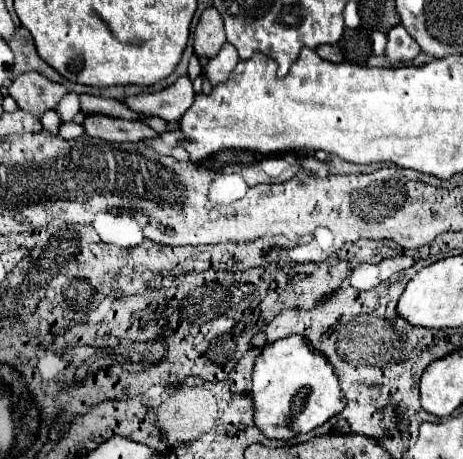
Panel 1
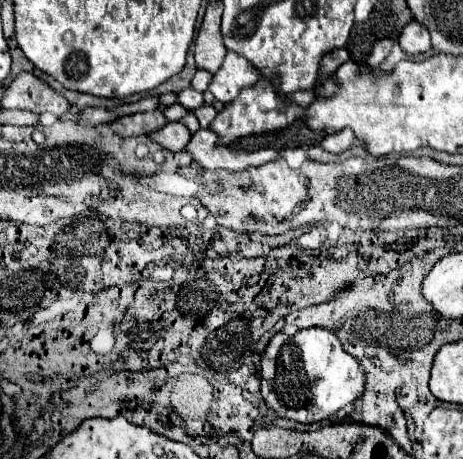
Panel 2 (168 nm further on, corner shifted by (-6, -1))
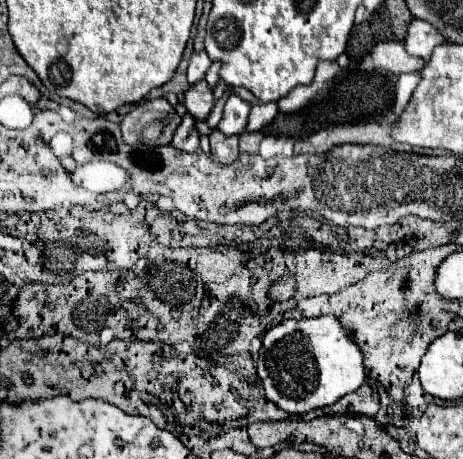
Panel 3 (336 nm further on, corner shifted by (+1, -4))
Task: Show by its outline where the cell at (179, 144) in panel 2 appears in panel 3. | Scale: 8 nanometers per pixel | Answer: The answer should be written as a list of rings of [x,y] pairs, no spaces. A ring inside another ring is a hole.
[[[186,113],[182,117],[180,127],[176,129],[176,133],[172,137],[172,147],[180,149],[180,151],[186,151],[186,153],[192,153],[200,147],[198,137],[200,137],[200,133],[194,129],[194,119],[192,119],[192,115]]]

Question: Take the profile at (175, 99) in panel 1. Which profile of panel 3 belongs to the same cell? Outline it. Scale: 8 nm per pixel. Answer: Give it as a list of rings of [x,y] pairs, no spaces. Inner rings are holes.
[[[198,81],[196,85],[192,85],[186,93],[184,93],[184,105],[188,109],[188,113],[200,121],[204,121],[208,117],[208,113],[214,107],[214,97],[210,87],[206,85],[206,81]]]

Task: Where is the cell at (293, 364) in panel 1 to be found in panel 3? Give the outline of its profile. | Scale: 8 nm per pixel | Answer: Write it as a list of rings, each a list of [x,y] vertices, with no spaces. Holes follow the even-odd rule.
[[[332,315],[302,321],[290,319],[274,325],[262,339],[256,373],[264,385],[266,399],[274,401],[288,415],[298,417],[354,393],[366,377],[358,345]]]

